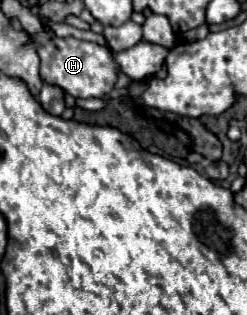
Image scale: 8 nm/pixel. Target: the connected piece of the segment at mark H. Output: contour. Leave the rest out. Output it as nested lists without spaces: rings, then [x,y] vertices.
[[[50,38],[38,48],[40,78],[46,84],[62,88],[74,98],[104,98],[116,84],[116,62],[112,52],[96,42],[68,38]]]

